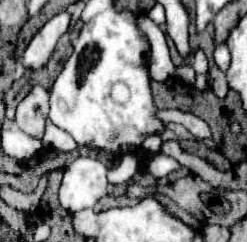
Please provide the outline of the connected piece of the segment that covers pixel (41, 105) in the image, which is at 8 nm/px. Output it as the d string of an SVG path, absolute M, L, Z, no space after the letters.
M35 86L29 96L17 106L17 126L33 136L43 136L45 120L47 120L47 96L49 92L43 86Z

